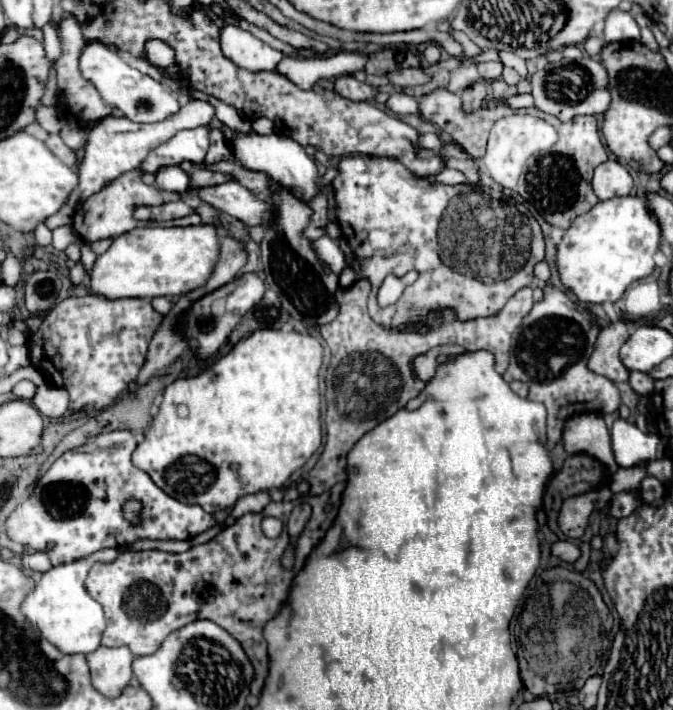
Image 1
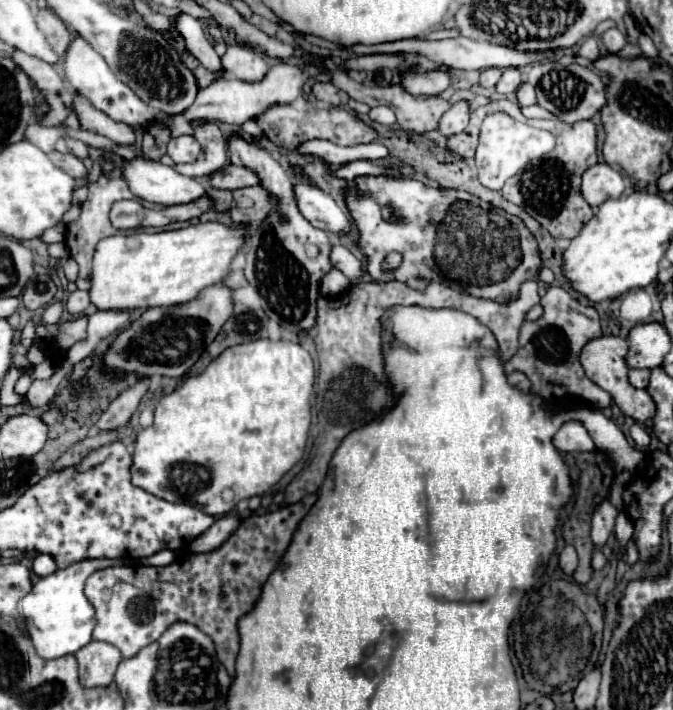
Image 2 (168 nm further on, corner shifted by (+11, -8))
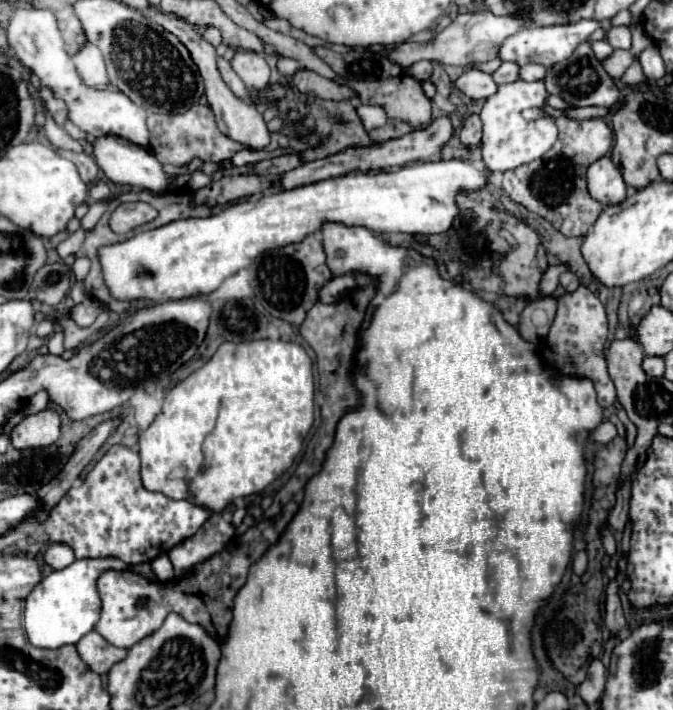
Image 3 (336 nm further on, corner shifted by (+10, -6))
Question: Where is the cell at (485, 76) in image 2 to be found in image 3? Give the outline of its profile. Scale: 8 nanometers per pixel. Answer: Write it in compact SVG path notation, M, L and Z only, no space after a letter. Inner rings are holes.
M503 63L495 73L493 73L495 83L513 83L519 79L519 65L517 63Z

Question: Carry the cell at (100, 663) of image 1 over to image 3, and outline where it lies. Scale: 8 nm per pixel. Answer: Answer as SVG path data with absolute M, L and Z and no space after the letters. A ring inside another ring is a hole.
M89 631L89 635L83 635L75 647L81 655L81 659L91 667L91 671L95 671L97 675L107 673L115 663L119 663L121 659L125 659L127 649L119 649L113 647L111 643L107 643L97 631Z

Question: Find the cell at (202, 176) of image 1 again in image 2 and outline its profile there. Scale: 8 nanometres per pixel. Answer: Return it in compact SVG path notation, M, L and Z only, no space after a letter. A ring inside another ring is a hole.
M226 165L224 169L212 173L208 177L208 183L210 183L210 187L216 187L216 189L234 191L234 189L240 189L240 187L256 185L258 183L258 177L250 169L246 169L246 167Z

